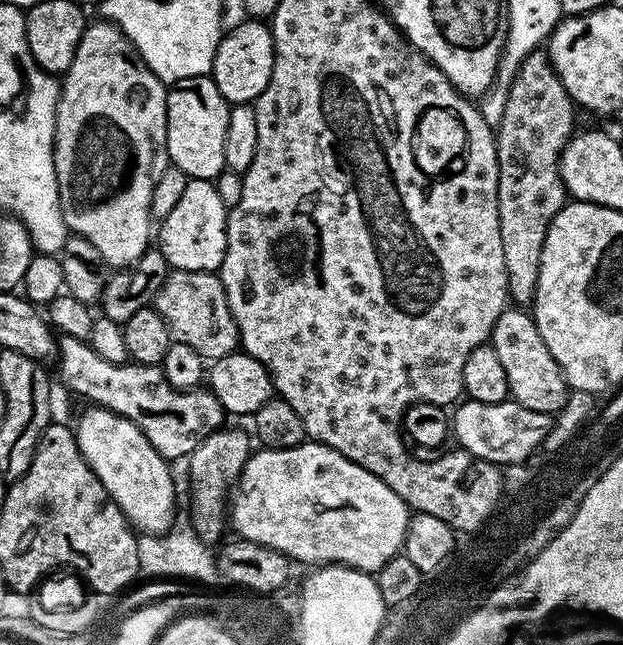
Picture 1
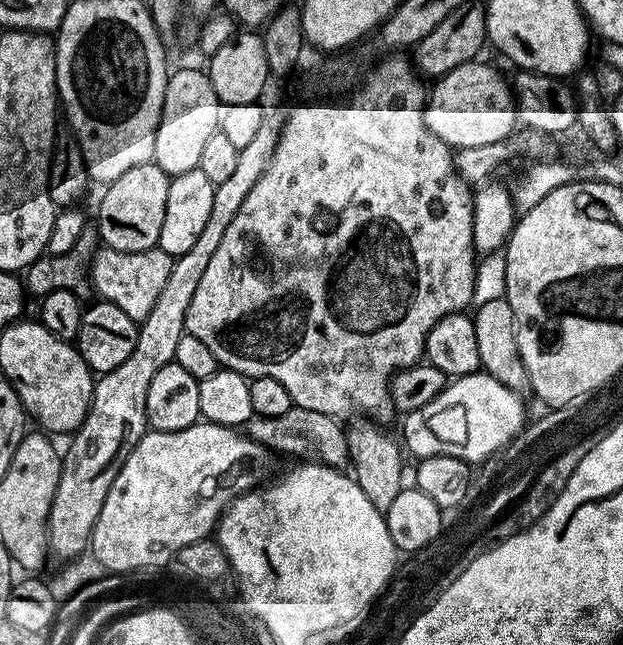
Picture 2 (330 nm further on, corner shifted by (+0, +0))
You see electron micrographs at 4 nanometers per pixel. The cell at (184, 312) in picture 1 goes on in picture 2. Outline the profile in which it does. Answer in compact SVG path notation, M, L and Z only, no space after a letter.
M110 247L99 251L91 264L90 278L95 291L101 292L107 303L126 310L130 319L143 322L155 310L158 298L170 279L174 257L161 248L154 247L141 252L116 252Z

